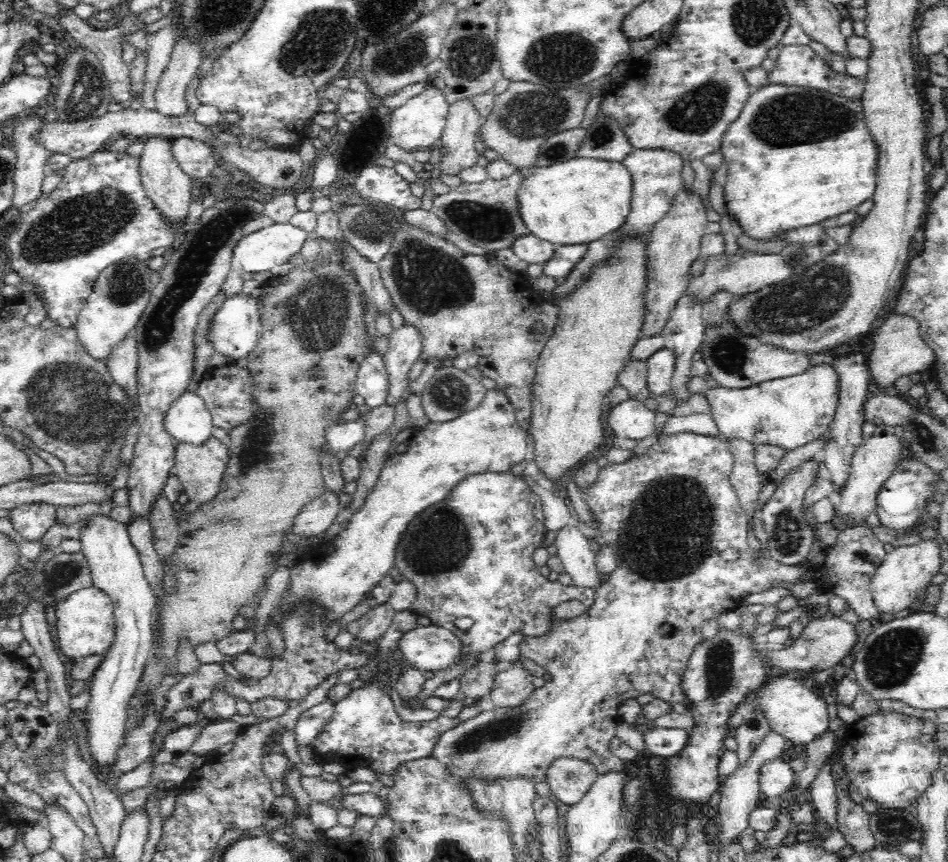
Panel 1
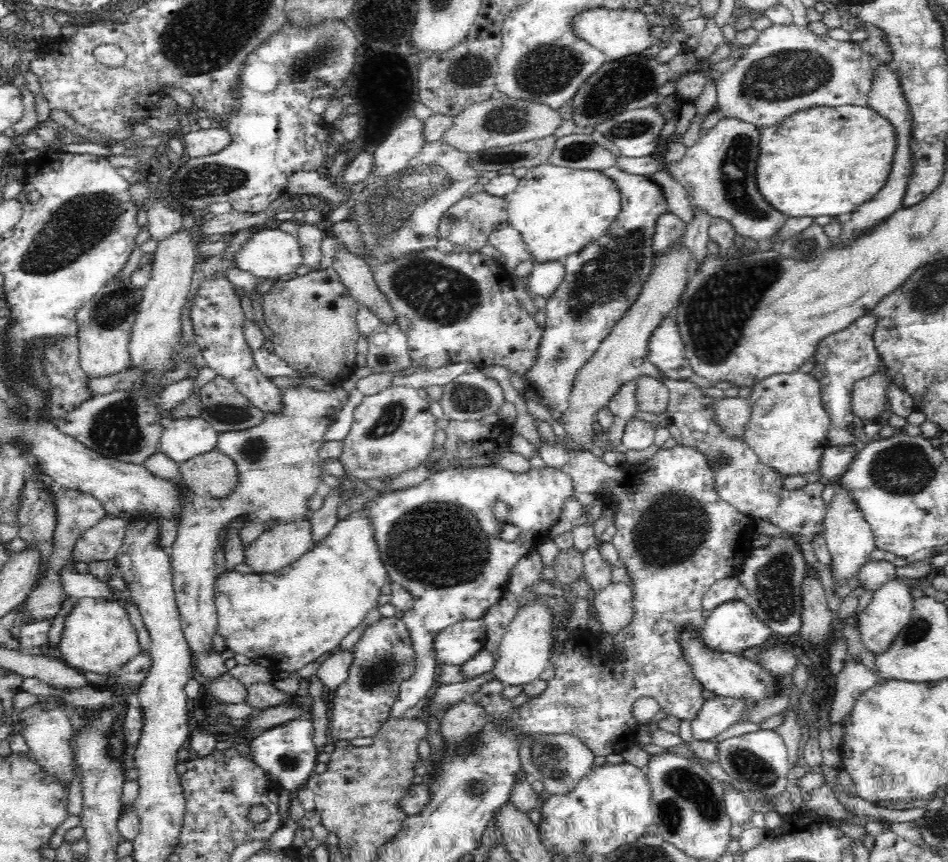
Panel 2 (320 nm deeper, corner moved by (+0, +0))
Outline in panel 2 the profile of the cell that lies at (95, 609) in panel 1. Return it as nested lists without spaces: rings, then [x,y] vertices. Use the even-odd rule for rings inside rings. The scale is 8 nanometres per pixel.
[[[102,597],[75,599],[65,620],[62,638],[57,647],[64,658],[63,662],[74,669],[108,674],[140,650],[135,627],[119,601]]]

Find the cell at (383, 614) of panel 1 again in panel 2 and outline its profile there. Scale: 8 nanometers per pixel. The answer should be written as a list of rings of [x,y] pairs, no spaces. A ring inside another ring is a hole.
[[[353,649],[339,650],[335,654],[328,655],[326,660],[319,664],[316,676],[325,686],[326,691],[333,692],[340,683],[348,678],[353,660]]]

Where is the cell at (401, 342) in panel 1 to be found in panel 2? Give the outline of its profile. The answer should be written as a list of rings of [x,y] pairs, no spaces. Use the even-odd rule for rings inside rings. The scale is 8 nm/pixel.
[[[391,383],[372,396],[365,396],[364,400],[358,404],[353,412],[353,421],[348,434],[344,437],[342,452],[337,458],[344,465],[344,475],[339,478],[345,490],[354,489],[353,482],[349,482],[349,476],[354,475],[358,480],[380,479],[384,476],[393,476],[396,478],[398,474],[415,468],[427,459],[433,457],[434,437],[438,427],[436,425],[436,417],[428,410],[428,400],[420,397],[416,388],[408,385],[396,385]]]

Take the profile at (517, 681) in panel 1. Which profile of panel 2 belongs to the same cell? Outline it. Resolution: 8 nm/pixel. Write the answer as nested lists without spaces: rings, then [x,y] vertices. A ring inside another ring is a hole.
[[[534,602],[524,610],[517,610],[513,624],[508,628],[493,664],[493,673],[503,686],[524,686],[536,680],[542,671],[550,668],[552,642],[552,615],[545,604]]]

